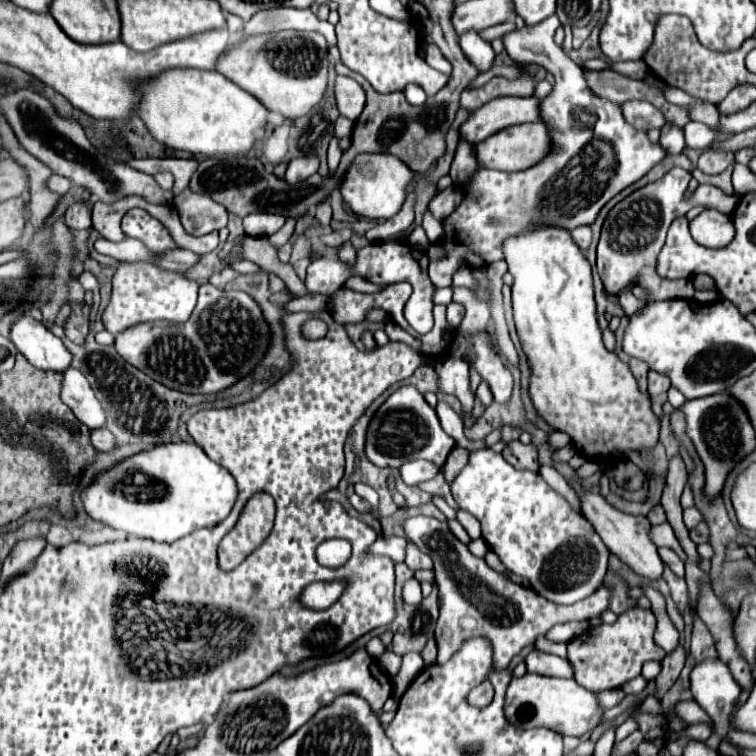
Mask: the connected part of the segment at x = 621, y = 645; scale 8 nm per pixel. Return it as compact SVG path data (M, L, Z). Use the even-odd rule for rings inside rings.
M635 606L619 614L619 618L613 624L601 624L597 628L589 628L581 636L573 638L567 644L567 652L569 652L569 662L573 664L575 670L577 684L589 688L591 692L621 688L625 682L641 674L643 662L663 660L667 652L653 642L655 624L657 620L651 610Z

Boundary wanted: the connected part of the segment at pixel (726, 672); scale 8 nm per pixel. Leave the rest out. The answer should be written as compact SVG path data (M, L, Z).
M707 658L695 664L695 668L689 674L689 688L693 694L693 700L711 716L713 720L713 734L705 740L705 744L709 748L717 748L721 744L721 740L725 738L727 730L729 730L729 714L739 698L741 686L735 682L729 666L725 662L721 662L719 658Z

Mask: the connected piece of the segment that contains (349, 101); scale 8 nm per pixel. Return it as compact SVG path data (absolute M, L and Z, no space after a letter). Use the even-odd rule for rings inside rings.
M337 76L335 78L335 100L337 100L339 112L355 122L357 116L363 112L365 92L353 78Z

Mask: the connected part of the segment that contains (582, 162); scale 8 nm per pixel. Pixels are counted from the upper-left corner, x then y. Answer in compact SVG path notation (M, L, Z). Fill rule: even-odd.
M549 16L537 26L524 26L520 30L513 30L505 34L501 40L505 50L517 64L535 62L543 66L547 72L553 74L555 84L549 96L541 100L541 120L549 128L549 136L553 136L553 144L557 144L557 154L545 156L533 168L513 172L513 174L495 174L495 170L481 170L477 176L469 178L469 184L463 186L463 200L461 204L441 222L443 238L439 246L445 250L445 256L439 260L429 262L428 275L437 288L451 286L453 272L461 268L461 264L469 266L471 270L483 268L495 260L503 260L503 242L509 236L519 236L525 228L535 228L541 224L553 224L565 230L573 230L579 226L591 226L599 214L599 210L617 196L623 188L641 180L659 160L665 158L665 152L659 144L651 144L645 132L635 130L623 120L621 108L605 98L595 96L585 82L585 70L575 64L555 42L553 34L559 28L559 18Z

